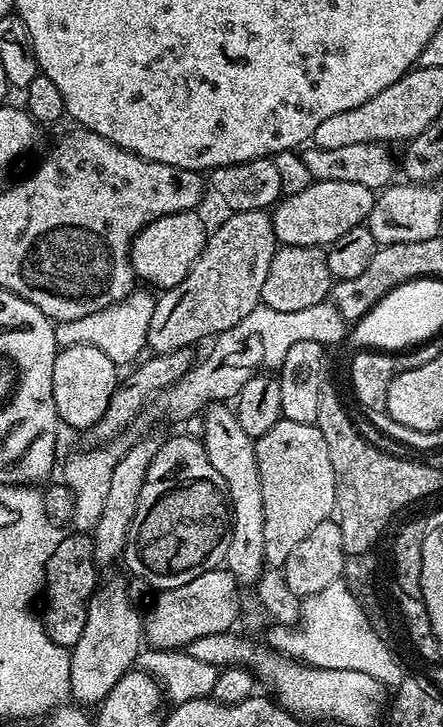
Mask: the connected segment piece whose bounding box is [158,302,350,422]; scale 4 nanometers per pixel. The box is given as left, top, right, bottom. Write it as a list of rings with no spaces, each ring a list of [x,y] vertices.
[[[331,302],[310,306],[307,310],[290,310],[289,312],[270,310],[263,306],[255,308],[253,312],[246,314],[246,318],[242,318],[242,322],[238,322],[238,326],[221,332],[215,337],[216,345],[209,350],[205,360],[203,357],[199,362],[193,364],[190,371],[181,380],[159,393],[160,408],[170,419],[183,422],[191,415],[203,413],[205,409],[217,402],[231,401],[240,393],[242,386],[246,386],[246,382],[250,382],[250,378],[267,373],[269,370],[279,369],[280,363],[284,361],[286,353],[289,352],[290,346],[294,346],[294,342],[318,342],[325,346],[342,342],[344,344],[349,331],[349,321],[342,318],[340,311]]]

